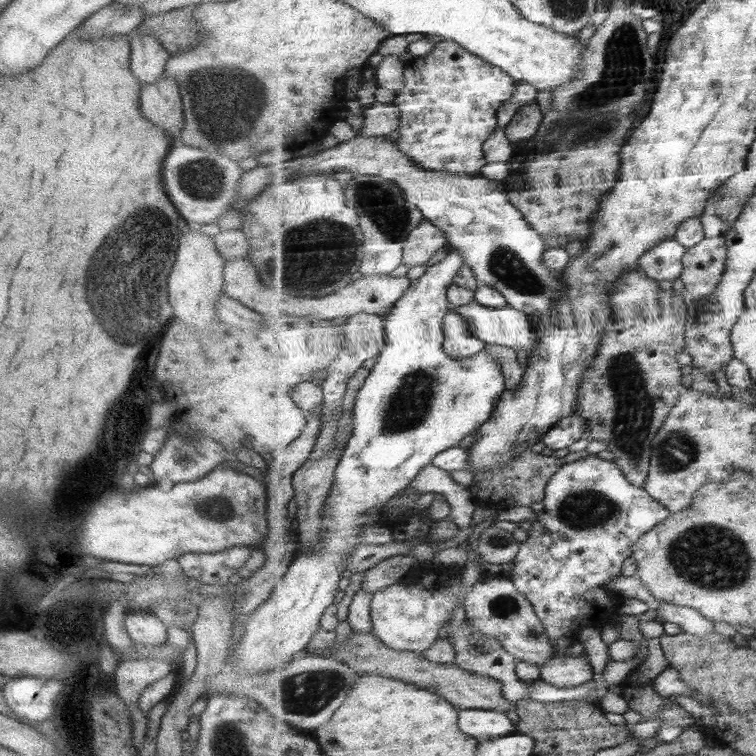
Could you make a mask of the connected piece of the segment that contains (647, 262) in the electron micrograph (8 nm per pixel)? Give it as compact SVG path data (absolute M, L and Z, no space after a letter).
M676 238L664 240L641 257L639 270L655 280L673 282L682 275L686 252L687 249Z

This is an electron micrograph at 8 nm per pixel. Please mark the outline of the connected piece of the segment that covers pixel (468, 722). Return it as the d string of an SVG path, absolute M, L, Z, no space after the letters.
M459 710L461 730L476 738L479 743L487 742L516 732L516 723L498 710Z

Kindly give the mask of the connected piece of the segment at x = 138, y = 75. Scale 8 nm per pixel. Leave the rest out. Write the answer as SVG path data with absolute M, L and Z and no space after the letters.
M136 33L130 39L129 71L140 85L161 79L169 58L153 33Z

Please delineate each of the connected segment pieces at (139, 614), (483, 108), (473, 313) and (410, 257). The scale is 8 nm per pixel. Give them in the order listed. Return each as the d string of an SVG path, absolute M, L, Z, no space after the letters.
M126 611L124 627L132 642L158 645L167 641L166 626L149 611Z
M453 40L437 43L435 51L429 56L411 60L405 72L405 88L396 92L392 104L399 108L402 116L396 145L429 172L482 176L487 164L484 144L498 127L497 113L501 106L505 100L513 98L516 82L501 68L482 60L481 56L469 52Z
M473 301L466 305L452 306L452 311L458 312L462 318L465 318L472 335L480 337L487 345L503 345L513 347L515 350L522 348L528 356L532 355L536 347L538 338L536 338L533 318L511 305L503 308L489 308Z
M423 219L408 238L404 246L404 264L423 266L439 250L449 244L446 232L433 221Z

